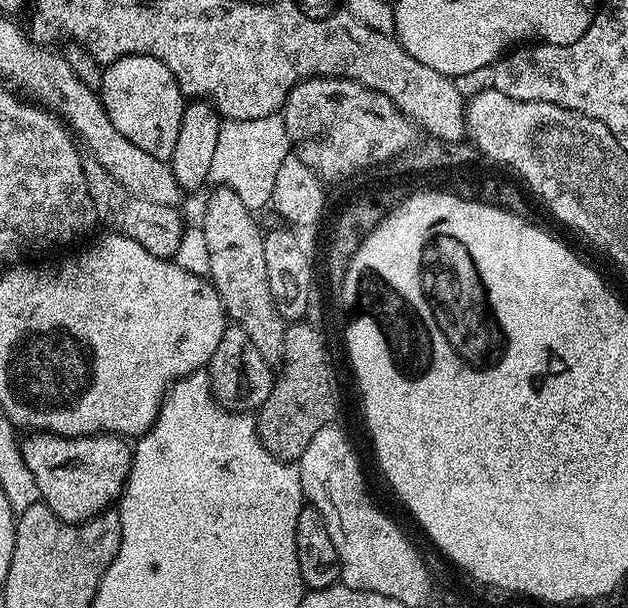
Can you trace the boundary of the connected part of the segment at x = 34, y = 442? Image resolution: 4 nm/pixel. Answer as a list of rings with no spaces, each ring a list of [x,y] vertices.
[[[37,433],[24,436],[21,448],[23,462],[29,467],[31,481],[40,493],[42,504],[53,511],[65,523],[80,525],[98,513],[106,513],[122,498],[123,488],[127,486],[127,476],[131,470],[132,446],[124,438],[114,433],[96,433],[89,437],[58,437],[52,433]]]

